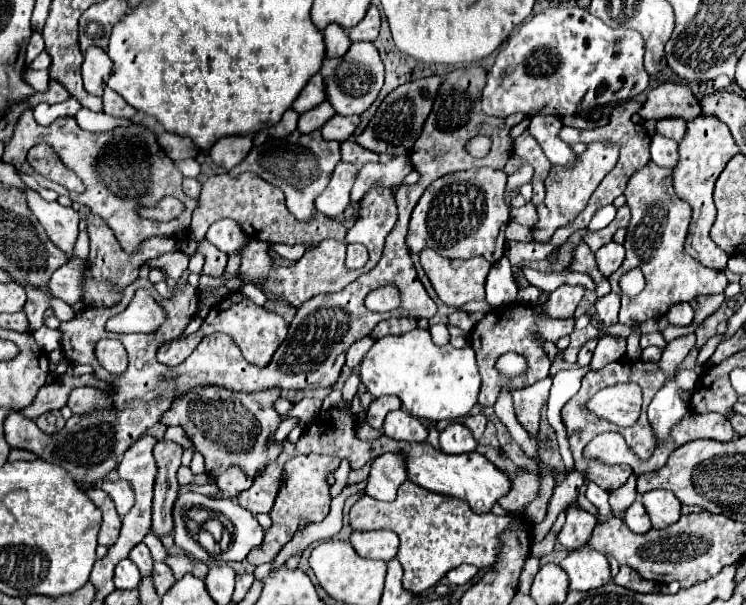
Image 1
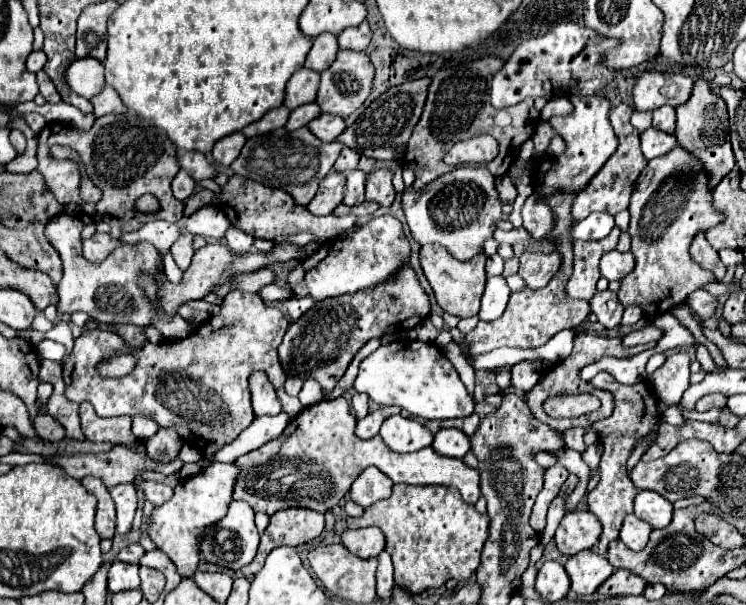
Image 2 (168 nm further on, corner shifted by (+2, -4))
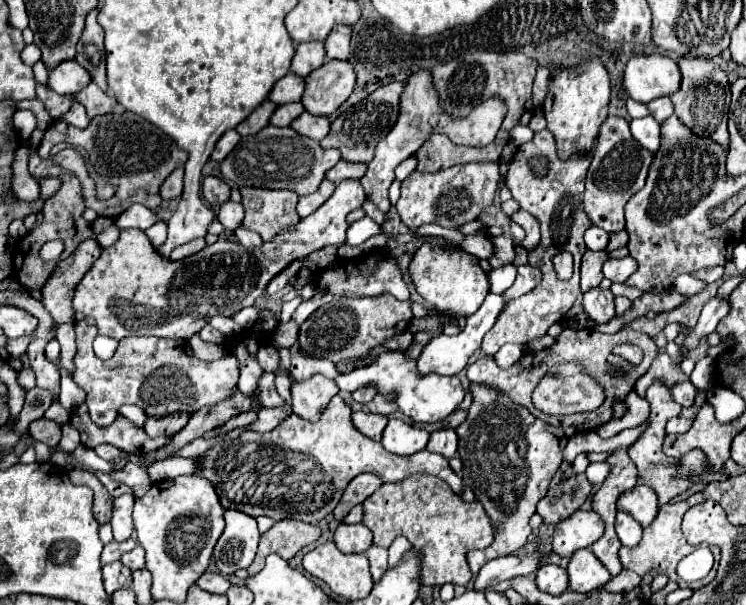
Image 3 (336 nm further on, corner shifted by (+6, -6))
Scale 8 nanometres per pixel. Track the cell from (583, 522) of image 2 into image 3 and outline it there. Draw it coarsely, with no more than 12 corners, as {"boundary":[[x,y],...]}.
{"boundary":[[576,511],[554,529],[554,553],[570,557],[604,533],[594,511]]}

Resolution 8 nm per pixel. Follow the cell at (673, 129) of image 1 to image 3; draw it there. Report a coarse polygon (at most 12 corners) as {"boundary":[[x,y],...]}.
{"boundary":[[670,97],[648,103],[650,115],[664,123],[674,113]]}

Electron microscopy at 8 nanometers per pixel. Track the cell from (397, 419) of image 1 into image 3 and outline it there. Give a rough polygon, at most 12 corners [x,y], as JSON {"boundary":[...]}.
{"boundary":[[392,417],[382,445],[394,455],[426,447],[428,431]]}

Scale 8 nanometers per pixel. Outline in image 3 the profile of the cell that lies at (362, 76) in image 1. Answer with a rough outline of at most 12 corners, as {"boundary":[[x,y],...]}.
{"boundary":[[330,59],[306,77],[302,103],[334,113],[354,91],[350,61]]}

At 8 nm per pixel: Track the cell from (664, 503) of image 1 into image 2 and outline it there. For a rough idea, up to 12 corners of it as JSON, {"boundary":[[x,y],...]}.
{"boundary":[[654,491],[634,497],[634,515],[668,527],[672,503]]}

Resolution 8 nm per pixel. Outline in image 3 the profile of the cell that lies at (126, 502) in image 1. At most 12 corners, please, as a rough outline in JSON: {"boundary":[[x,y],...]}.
{"boundary":[[132,495],[114,499],[112,531],[116,541],[132,535]]}

